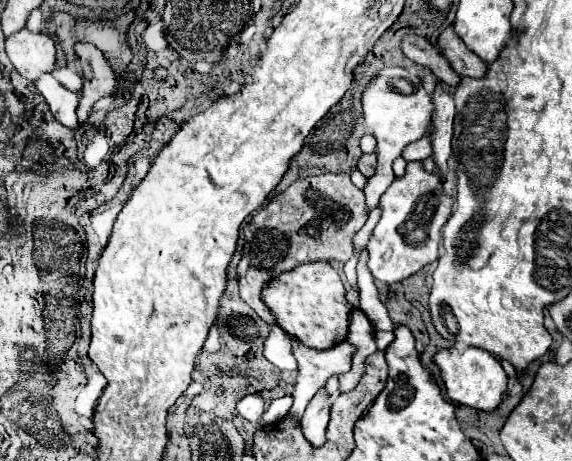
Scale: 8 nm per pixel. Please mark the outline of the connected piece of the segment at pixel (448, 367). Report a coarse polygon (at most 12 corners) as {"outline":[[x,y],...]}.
{"outline":[[444,348],[432,364],[448,398],[494,410],[508,376],[480,348]]}

